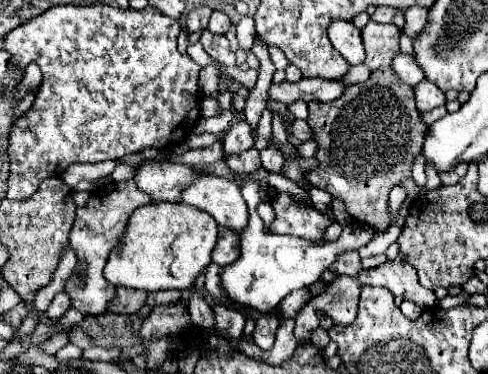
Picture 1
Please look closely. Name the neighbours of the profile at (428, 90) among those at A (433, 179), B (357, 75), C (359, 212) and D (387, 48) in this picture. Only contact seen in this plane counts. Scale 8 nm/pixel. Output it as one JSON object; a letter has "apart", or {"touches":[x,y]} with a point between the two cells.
{"A":"apart","B":"apart","C":{"touches":[415,102]},"D":"apart"}

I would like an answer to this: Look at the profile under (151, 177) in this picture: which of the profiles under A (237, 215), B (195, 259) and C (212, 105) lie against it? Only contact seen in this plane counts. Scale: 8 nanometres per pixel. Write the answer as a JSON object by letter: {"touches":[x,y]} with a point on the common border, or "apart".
{"A":{"touches":[187,186]},"B":{"touches":[167,201]},"C":"apart"}

